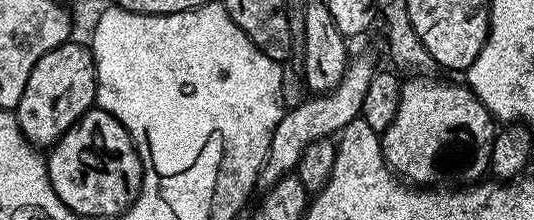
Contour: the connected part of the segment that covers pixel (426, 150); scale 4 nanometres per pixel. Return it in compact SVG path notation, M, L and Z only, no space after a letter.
M418 74L403 83L396 116L380 136L382 157L411 185L469 186L487 175L496 124L465 83L449 84L434 78Z

